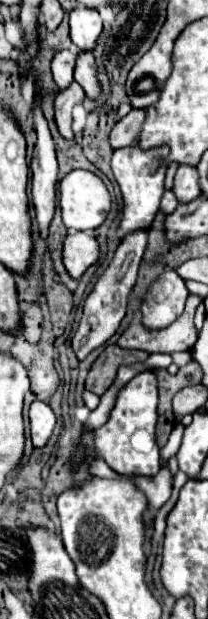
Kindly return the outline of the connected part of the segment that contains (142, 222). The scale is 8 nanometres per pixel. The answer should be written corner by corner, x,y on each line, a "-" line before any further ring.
137,145
117,149
113,153
111,169
113,169
113,177
115,177
115,181
121,189
121,197
123,197
123,215
121,215
121,223
119,223
119,229
117,229
119,241
127,233
149,229
157,211
159,211
165,173
163,173
163,169
153,171
153,163
155,163
155,153
141,153
141,149

